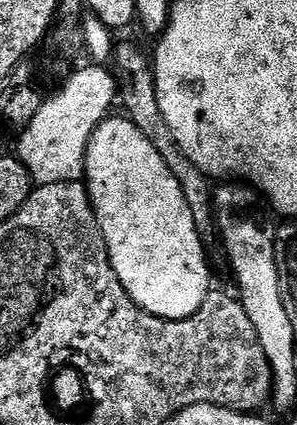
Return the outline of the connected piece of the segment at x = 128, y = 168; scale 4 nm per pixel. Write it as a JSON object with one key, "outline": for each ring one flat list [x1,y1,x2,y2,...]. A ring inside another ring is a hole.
{"outline":[[108,116,93,131,87,147,85,172,85,184,91,194,91,204,95,206,99,228,103,231,111,266,140,309,165,321,184,321,203,306,213,289,211,269,203,254,203,241,199,238,195,217,187,206,179,177,166,165,157,147,126,116,115,116]]}

